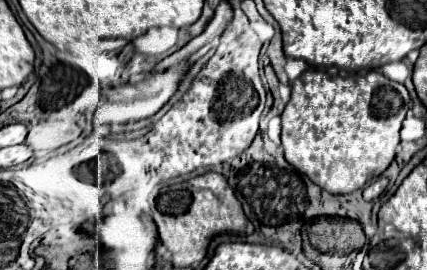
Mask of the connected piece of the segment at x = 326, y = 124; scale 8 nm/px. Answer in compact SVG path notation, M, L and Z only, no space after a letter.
M308 69L292 83L290 103L282 113L282 147L286 161L310 177L318 187L330 193L352 193L362 189L372 179L380 177L394 161L396 147L400 143L402 121L408 111L408 91L404 85L384 77L380 71L350 73L350 75L326 75L322 71Z

